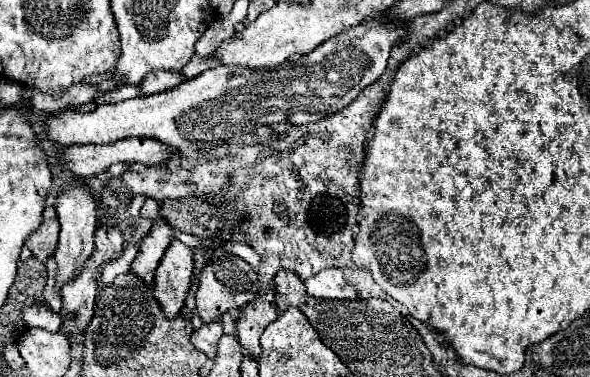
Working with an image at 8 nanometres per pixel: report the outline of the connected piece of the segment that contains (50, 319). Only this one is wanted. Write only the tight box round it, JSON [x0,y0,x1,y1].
[22,303,60,333]

